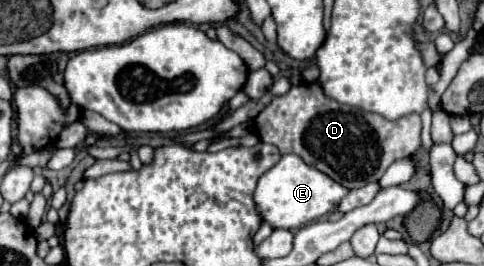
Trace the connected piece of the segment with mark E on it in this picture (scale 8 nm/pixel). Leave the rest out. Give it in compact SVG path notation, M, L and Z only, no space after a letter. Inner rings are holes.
M288 153L282 155L282 159L260 177L254 193L254 203L262 221L268 223L272 229L278 227L300 229L306 223L334 211L346 193L348 193L346 187L332 181L328 175L320 173L318 169L306 165L298 155Z

